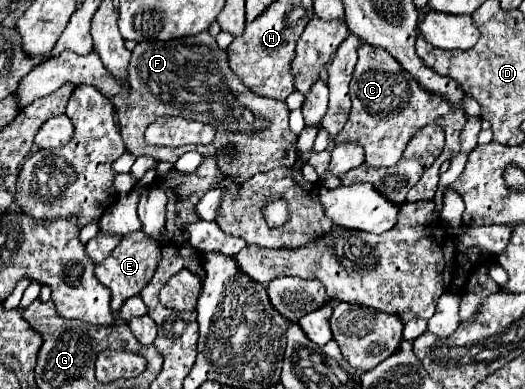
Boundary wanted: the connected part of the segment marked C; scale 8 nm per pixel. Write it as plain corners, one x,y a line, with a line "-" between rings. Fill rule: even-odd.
360,44
358,46
358,62
352,74
350,82
350,98
352,98
352,112
344,126
344,130
338,134
336,144
340,142
358,142
366,152
366,164
370,166
392,166
400,160
408,140
414,136
416,130
420,130
426,124
438,124
446,132
446,146
440,158
424,172
424,184
416,184
412,192
406,196
406,202
418,202
418,200
434,200
436,188
438,188
438,168
442,162
452,160
460,152
460,132
466,124
466,114
460,108
454,108
448,104
444,96
438,96
438,92
430,92
422,88
400,64
390,56
386,50

